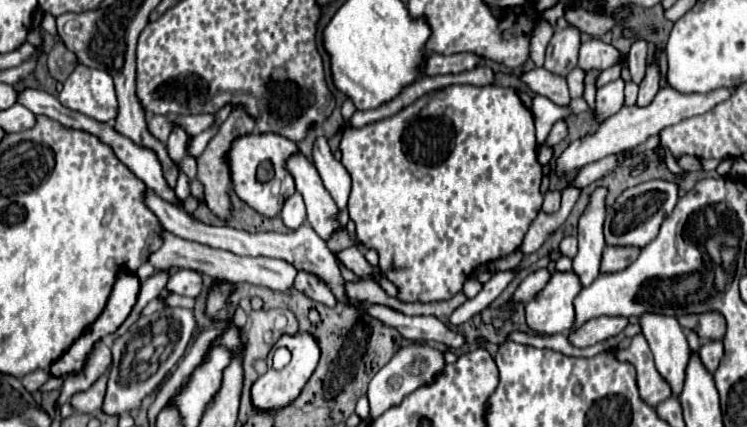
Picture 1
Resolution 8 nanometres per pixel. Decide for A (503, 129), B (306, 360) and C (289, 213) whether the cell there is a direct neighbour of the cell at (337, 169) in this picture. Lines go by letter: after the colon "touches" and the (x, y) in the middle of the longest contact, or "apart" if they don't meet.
A: touches (350, 179)
B: apart
C: apart

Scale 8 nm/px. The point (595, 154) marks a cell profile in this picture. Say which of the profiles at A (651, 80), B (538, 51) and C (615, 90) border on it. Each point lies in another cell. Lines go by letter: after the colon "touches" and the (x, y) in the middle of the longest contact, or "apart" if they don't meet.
A: touches (650, 102)
B: apart
C: touches (613, 114)

